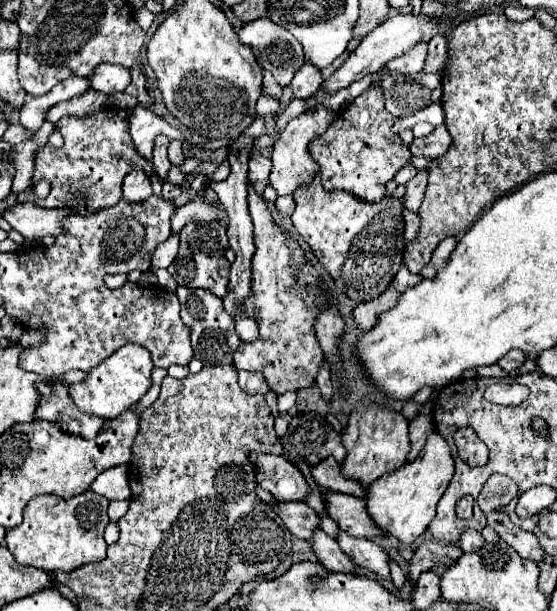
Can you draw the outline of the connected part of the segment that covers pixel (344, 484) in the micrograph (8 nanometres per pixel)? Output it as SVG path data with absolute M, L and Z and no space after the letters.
M334 457L322 459L320 463L312 465L310 473L312 473L314 481L328 491L340 491L340 493L348 493L348 495L356 495L356 497L366 495L366 489L360 487L360 483L354 483L352 479L344 479L340 475L340 465L336 463Z

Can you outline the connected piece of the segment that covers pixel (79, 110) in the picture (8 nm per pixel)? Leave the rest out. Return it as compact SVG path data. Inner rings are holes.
M88 91L88 95L82 95L80 99L72 99L68 103L60 103L56 109L48 111L46 119L56 123L64 115L92 115L94 111L100 111L108 105L108 97L98 91Z

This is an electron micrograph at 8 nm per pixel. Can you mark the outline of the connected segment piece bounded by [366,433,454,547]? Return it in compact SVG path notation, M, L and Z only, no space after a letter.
M432 433L418 459L400 467L400 471L382 475L376 483L372 483L372 487L368 487L366 511L388 537L394 537L398 543L402 543L402 547L410 547L434 519L436 505L452 479L452 471L454 459L448 443L444 443L440 435Z

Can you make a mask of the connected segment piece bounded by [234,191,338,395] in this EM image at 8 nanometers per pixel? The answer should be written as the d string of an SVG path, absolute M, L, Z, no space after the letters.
M248 191L248 205L254 223L256 253L252 257L252 295L242 303L242 311L258 323L260 335L252 343L240 343L234 353L234 367L244 371L260 371L270 391L282 395L286 391L310 387L324 359L320 343L314 335L316 311L324 307L324 303L316 299L316 291L320 291L328 303L338 303L338 299L320 283L316 269L306 259L300 245L284 233L282 227L270 221L266 201Z

